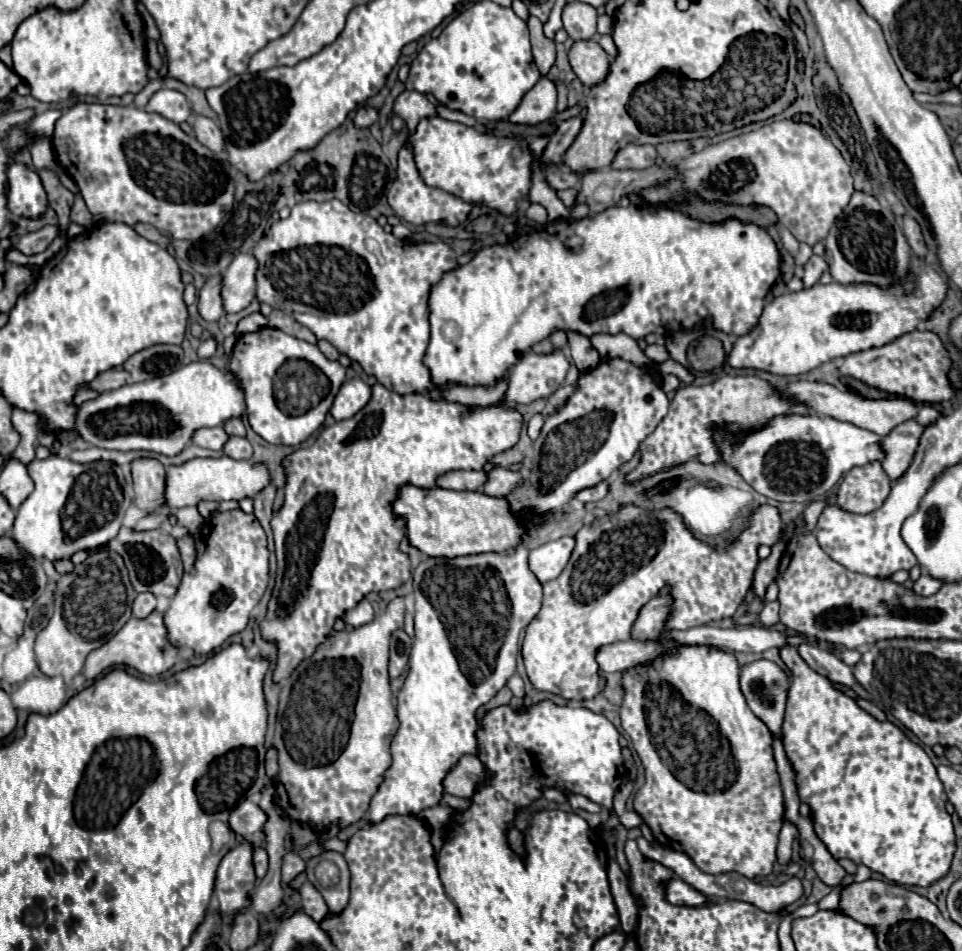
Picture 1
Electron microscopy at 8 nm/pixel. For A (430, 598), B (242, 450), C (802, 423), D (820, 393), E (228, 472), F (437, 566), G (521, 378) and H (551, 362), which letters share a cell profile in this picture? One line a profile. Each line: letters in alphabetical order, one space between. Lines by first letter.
A F
B
C
D
E
G H

